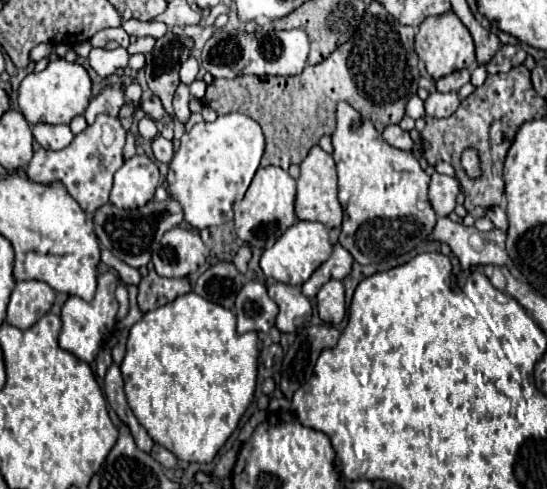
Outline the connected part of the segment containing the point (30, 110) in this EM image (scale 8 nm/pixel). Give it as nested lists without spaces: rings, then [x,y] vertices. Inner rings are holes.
[[[58,57],[48,63],[42,73],[30,73],[24,77],[18,89],[18,105],[28,123],[70,123],[76,115],[82,115],[92,97],[92,83],[88,71],[74,61]]]

